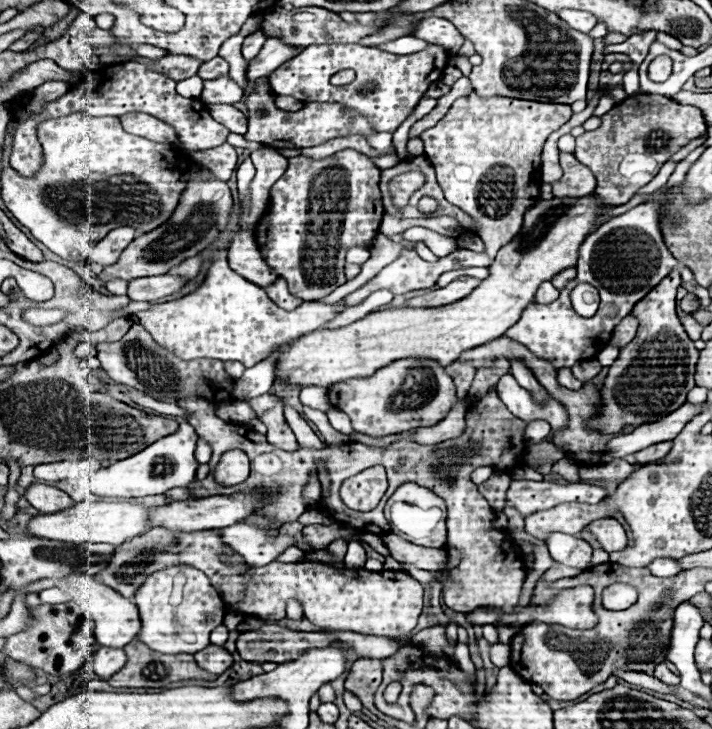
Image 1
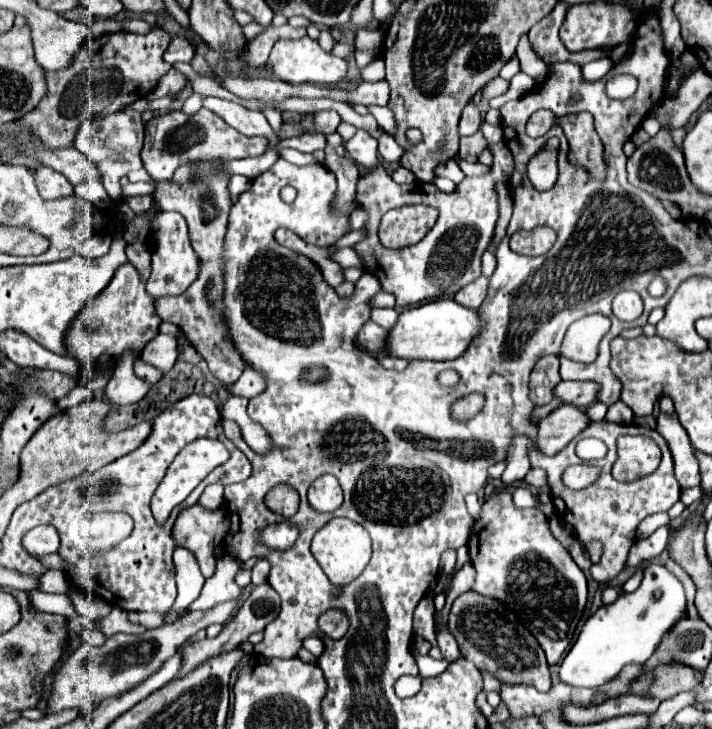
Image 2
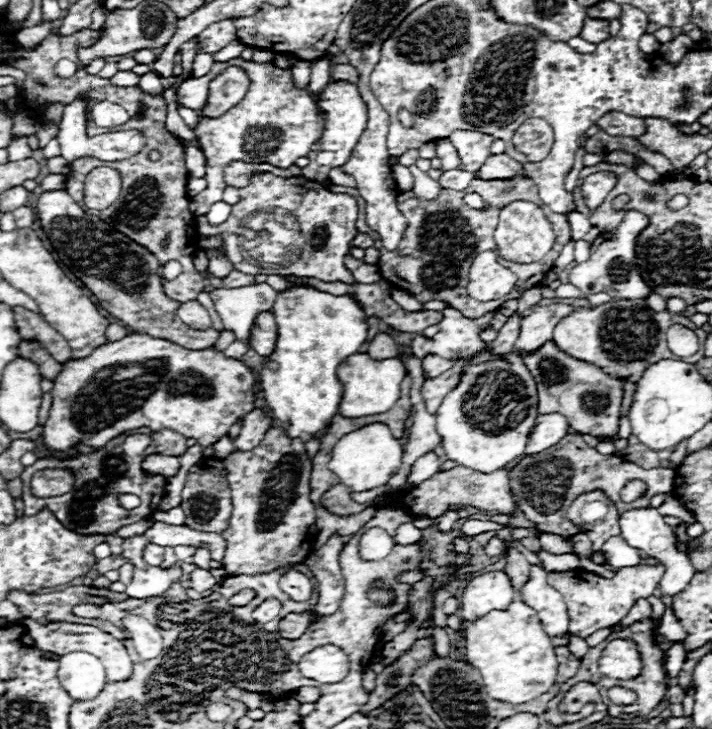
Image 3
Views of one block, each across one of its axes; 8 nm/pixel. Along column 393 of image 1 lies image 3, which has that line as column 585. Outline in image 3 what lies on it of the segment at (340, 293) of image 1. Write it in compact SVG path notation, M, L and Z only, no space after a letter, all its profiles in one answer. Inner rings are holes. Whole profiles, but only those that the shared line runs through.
M578 240L576 246L574 246L574 262L576 264L582 264L590 258L590 244L584 242L584 240Z

